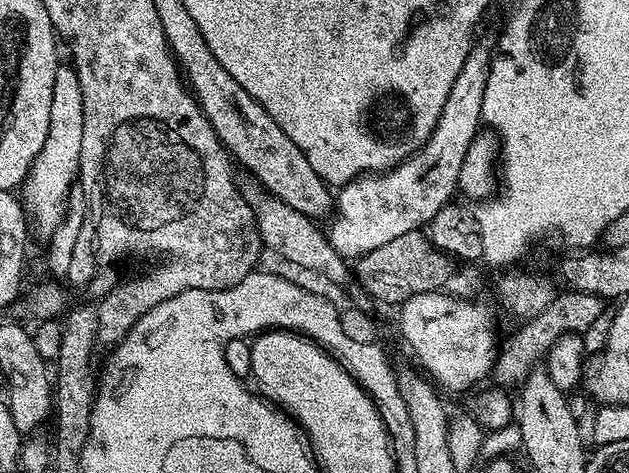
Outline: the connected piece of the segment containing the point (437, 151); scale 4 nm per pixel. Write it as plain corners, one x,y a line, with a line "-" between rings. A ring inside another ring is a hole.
481,42
474,43
467,54
467,62
463,62
463,70
459,70
459,78
455,78
451,86
451,94
447,94
443,114
425,147
387,172
362,174
350,180
336,193
336,215
332,217
333,225
327,228
327,235
331,246
335,246
341,256
360,258
379,246
387,246
387,242
400,238
402,234
424,229
431,218
454,199
463,158
483,124
483,96
494,55
490,45
488,48

